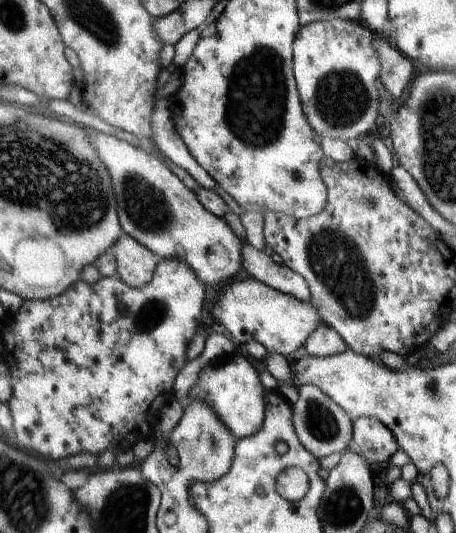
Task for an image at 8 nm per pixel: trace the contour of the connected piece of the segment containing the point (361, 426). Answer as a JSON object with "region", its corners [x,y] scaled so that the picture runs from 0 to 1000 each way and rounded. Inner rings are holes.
{"region":[[[787,780],[772,792],[772,827],[811,867],[849,865],[875,844],[860,809],[822,784]]]}

